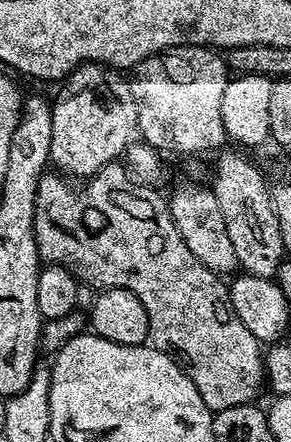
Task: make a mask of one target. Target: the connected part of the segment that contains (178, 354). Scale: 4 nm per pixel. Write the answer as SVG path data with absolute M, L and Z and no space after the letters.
M119 161L105 165L98 173L90 176L84 182L87 184L80 191L74 191L66 182L70 183L59 173L44 173L39 182L39 188L35 194L35 240L37 241L40 260L47 265L65 268L70 275L79 280L80 284L87 286L88 283L89 286L95 287L94 289L112 287L113 289L125 289L133 292L141 301L141 305L145 305L145 313L149 317L150 346L157 348L161 353L170 355L182 367L186 375L193 381L193 385L197 385L197 393L201 393L201 401L205 401L205 405L212 413L258 400L259 390L263 387L264 348L261 346L259 339L253 337L253 333L249 333L249 329L245 329L245 325L241 325L237 313L233 313L233 301L228 284L214 271L209 270L205 265L201 265L201 261L197 261L197 257L193 257L189 245L185 245L185 241L181 241L181 233L177 233L177 225L171 216L168 200L164 196L162 199L155 192L154 186L138 182L132 178L126 166Z

